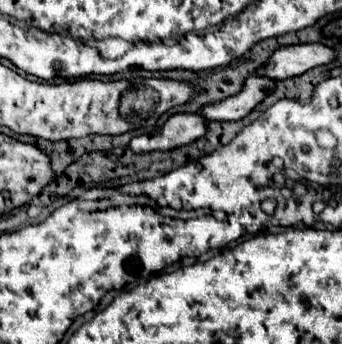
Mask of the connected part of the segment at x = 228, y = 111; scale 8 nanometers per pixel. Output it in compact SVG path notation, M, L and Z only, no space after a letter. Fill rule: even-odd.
M249 76L243 84L243 88L233 94L227 96L219 102L213 104L205 104L201 108L201 116L209 122L213 120L241 120L243 116L247 116L271 90L275 88L273 80L261 78L261 76Z

